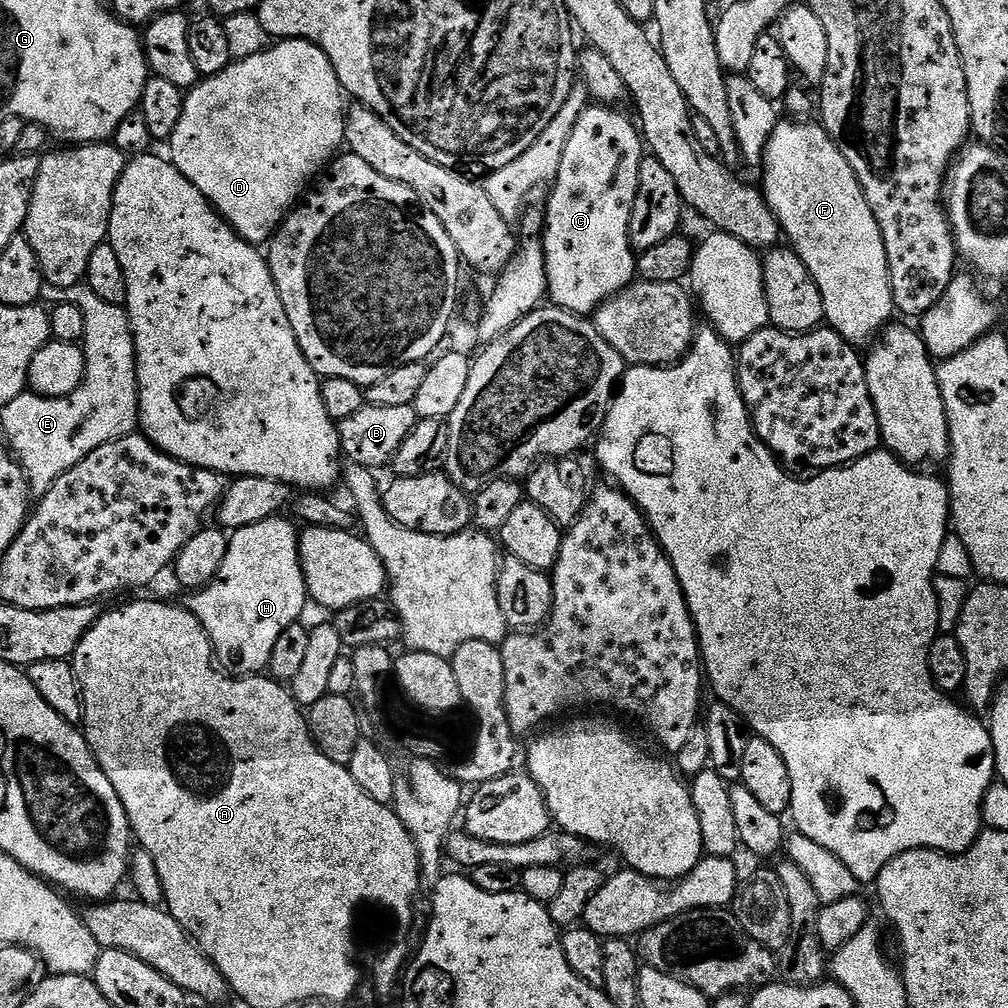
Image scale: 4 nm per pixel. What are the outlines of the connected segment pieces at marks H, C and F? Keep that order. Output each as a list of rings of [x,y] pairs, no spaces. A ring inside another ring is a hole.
[[[273,518],[235,529],[218,574],[206,587],[195,589],[186,601],[188,611],[202,622],[215,659],[236,674],[263,673],[278,643],[278,634],[297,623],[304,607],[310,604],[300,565],[300,532],[291,519],[284,519]]]
[[[590,106],[578,122],[574,122],[574,134],[570,134],[570,142],[566,142],[566,150],[562,150],[562,166],[558,166],[558,174],[550,188],[552,197],[544,212],[542,239],[548,279],[547,299],[555,307],[585,318],[591,317],[600,305],[637,279],[637,253],[628,231],[640,185],[638,166],[646,155],[646,145],[633,117],[620,111],[624,110],[616,106]]]
[[[804,118],[787,119],[777,123],[764,148],[764,197],[778,218],[781,233],[798,258],[802,258],[822,294],[827,327],[833,328],[848,344],[867,345],[879,336],[881,328],[894,316],[882,230],[866,202],[864,188],[850,162],[846,162],[842,150],[838,150],[824,125],[819,122],[807,124],[809,121]]]

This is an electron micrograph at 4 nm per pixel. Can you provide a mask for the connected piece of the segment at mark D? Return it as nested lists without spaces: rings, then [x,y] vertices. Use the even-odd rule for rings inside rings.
[[[280,40],[263,52],[228,64],[217,76],[201,79],[185,95],[182,118],[178,118],[170,141],[170,159],[246,243],[267,245],[313,181],[341,151],[346,119],[344,100],[338,74],[334,74],[330,58],[317,44],[309,40]]]

